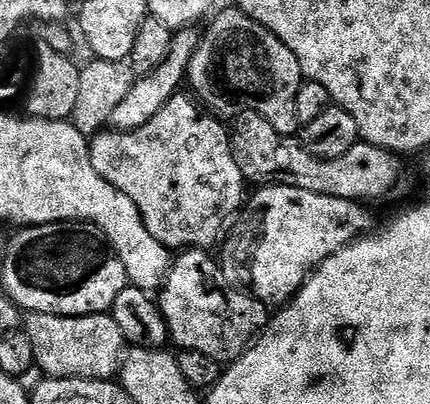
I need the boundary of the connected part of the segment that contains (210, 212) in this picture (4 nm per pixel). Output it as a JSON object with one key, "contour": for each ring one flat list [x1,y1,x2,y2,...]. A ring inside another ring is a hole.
{"contour":[[184,96,171,97,166,107,148,120,146,127,131,129,129,133,105,131,97,133,90,141,94,171,134,201,150,235,170,251,213,248,246,199,246,182,234,159,229,130,225,126,223,129,214,118,207,117,212,116,207,112,200,113,201,106,191,96]]}

